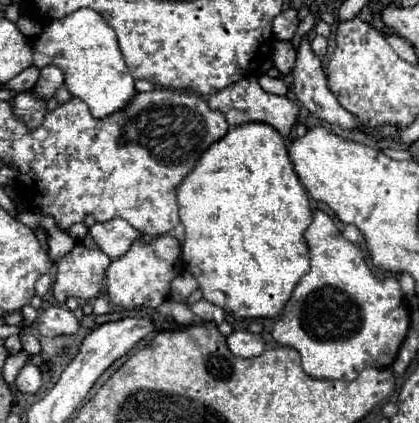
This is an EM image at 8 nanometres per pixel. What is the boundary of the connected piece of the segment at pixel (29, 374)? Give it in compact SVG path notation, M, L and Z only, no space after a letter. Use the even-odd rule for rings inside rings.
M26 364L20 370L18 378L16 378L16 388L22 394L34 394L34 392L40 390L40 386L42 386L42 372L40 372L40 368L34 366L34 364Z

